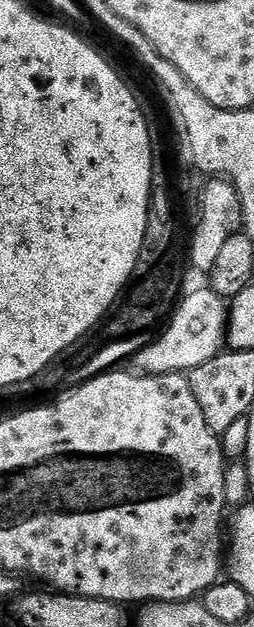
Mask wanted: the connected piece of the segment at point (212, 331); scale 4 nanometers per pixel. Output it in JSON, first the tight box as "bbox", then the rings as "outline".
{"bbox":[134,289,228,375],"outline":[[[211,289],[192,291],[183,299],[184,296],[179,300],[174,314],[167,320],[163,328],[165,331],[149,347],[144,347],[137,353],[134,364],[137,372],[145,375],[187,373],[198,365],[206,365],[206,361],[220,354],[222,332],[228,322],[225,300],[217,297]]]}

